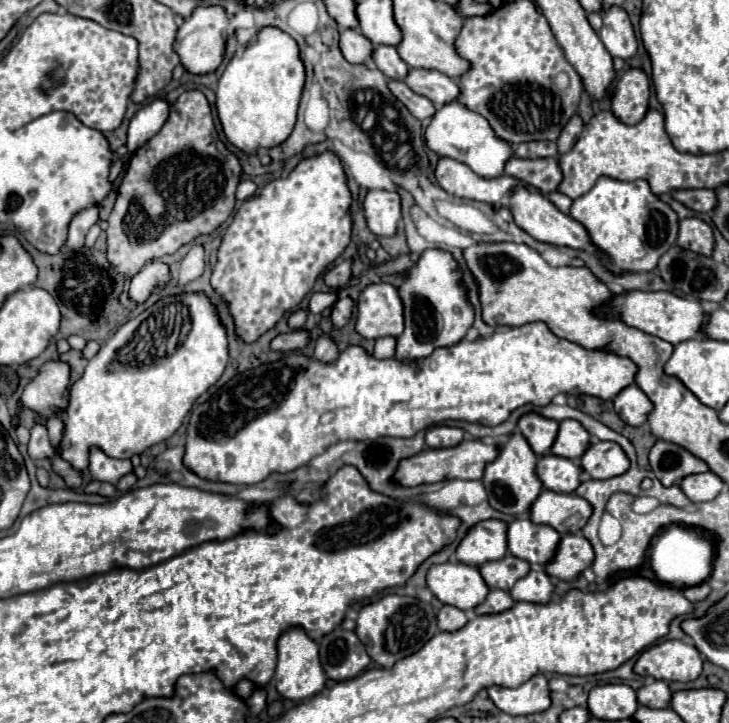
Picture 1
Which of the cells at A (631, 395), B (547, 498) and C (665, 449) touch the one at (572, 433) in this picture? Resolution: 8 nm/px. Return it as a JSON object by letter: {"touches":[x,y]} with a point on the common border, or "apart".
{"A":"apart","B":"apart","C":"apart"}

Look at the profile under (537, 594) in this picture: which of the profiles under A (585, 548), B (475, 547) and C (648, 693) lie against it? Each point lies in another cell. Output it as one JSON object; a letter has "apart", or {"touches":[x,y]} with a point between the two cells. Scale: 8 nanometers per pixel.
{"A":{"touches":[547,573]},"B":"apart","C":"apart"}

